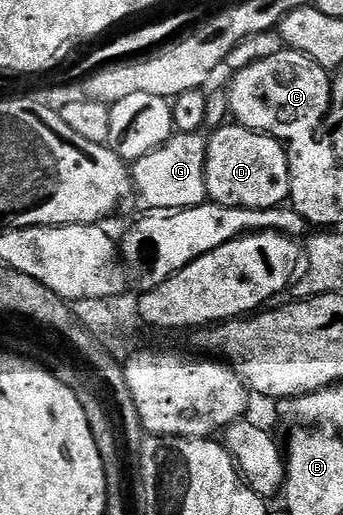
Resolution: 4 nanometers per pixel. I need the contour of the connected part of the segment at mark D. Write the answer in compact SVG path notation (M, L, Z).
M227 122L216 127L207 140L207 161L205 162L205 182L207 195L221 206L238 208L278 208L288 203L291 195L291 175L289 174L289 152L284 145L265 132L254 132L235 122Z

